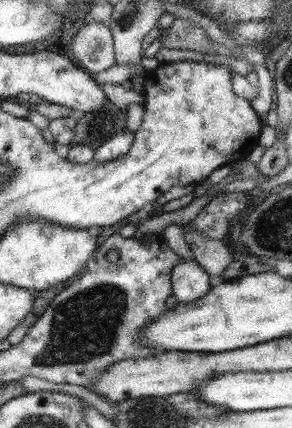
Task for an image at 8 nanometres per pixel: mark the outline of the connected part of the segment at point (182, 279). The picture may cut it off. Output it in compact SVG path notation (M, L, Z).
M183 260L171 267L170 286L177 303L189 303L210 290L209 277L193 260Z

